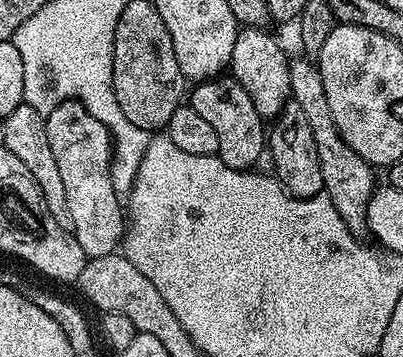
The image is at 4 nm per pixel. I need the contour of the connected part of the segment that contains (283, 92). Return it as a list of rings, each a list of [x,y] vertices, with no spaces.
[[[246,26],[239,31],[236,46],[232,46],[228,72],[236,82],[240,82],[240,86],[244,86],[248,98],[252,98],[252,106],[256,106],[263,121],[273,121],[274,117],[281,114],[282,108],[291,103],[290,62],[291,57],[286,56],[270,30]]]

